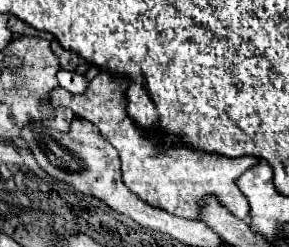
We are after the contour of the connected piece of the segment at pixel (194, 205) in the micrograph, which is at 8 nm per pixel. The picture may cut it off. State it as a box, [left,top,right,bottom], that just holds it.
[48,71,258,219]

